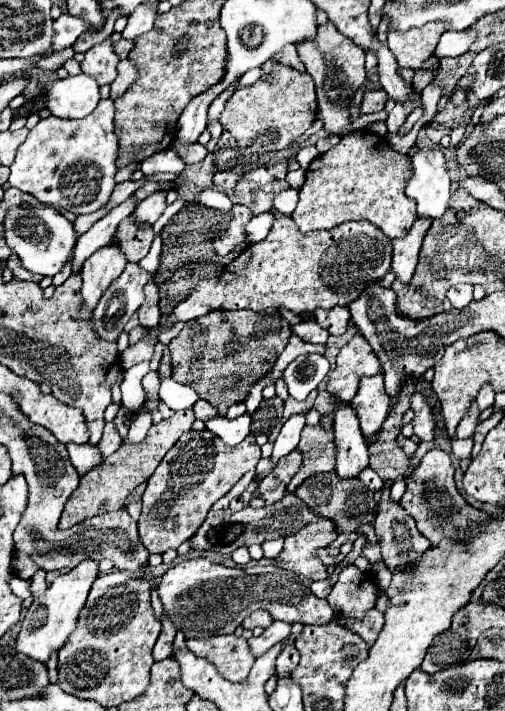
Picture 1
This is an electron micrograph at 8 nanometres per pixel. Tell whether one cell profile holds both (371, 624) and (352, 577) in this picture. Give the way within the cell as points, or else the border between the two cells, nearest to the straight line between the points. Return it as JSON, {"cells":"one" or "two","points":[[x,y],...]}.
{"cells":"two","points":[[345,626],[347,620],[350,620],[351,618],[365,617],[365,614],[369,612],[371,608],[375,607]]}

